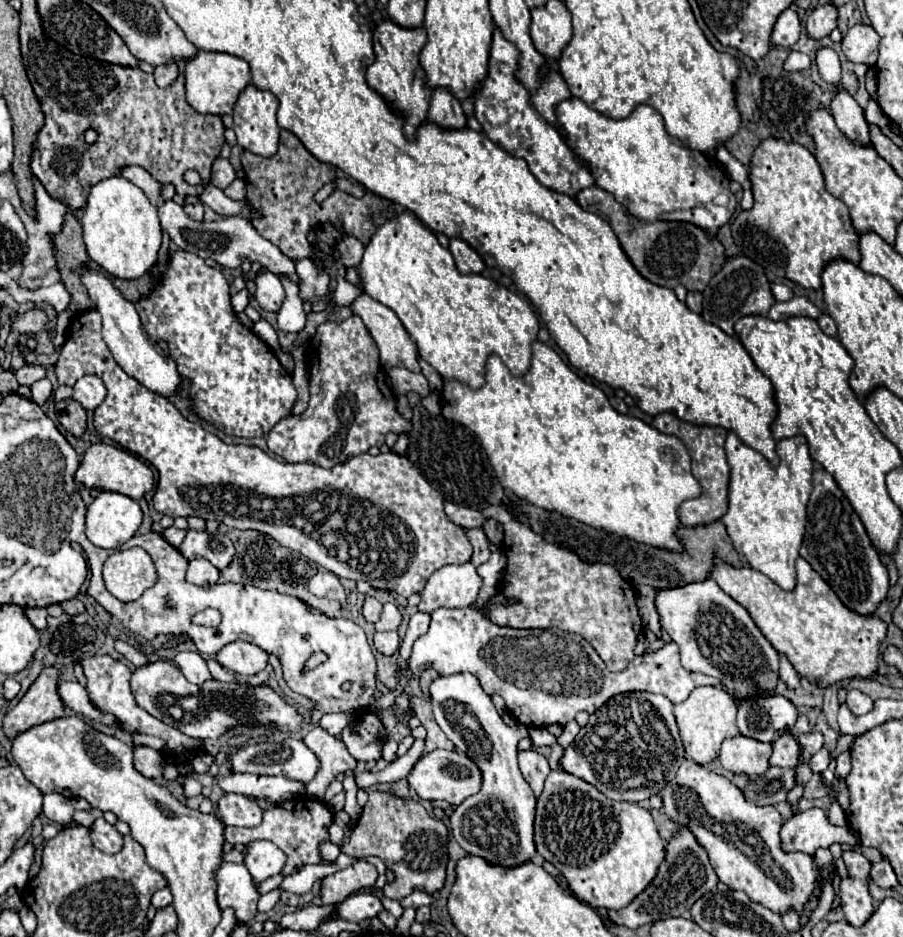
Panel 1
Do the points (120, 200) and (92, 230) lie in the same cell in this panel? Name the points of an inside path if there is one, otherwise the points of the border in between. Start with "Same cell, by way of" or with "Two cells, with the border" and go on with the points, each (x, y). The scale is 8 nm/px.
Same cell, by way of (93, 230)

